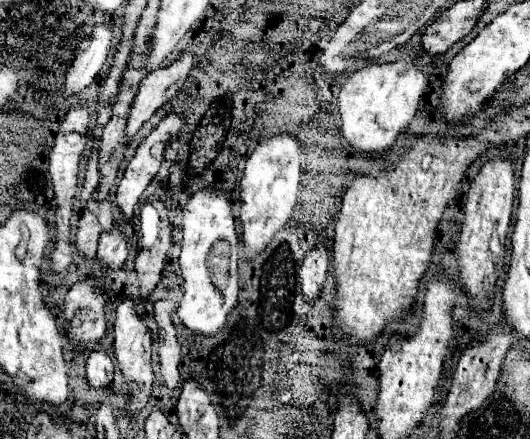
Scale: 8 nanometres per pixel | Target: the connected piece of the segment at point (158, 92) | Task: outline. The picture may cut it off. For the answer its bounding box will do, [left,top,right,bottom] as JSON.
[126,45,196,141]

